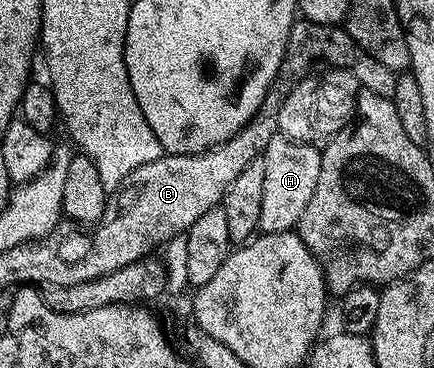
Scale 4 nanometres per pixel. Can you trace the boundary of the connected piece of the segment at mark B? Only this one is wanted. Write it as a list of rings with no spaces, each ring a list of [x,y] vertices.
[[[302,17],[296,18],[291,26],[281,69],[271,82],[271,89],[259,112],[248,121],[247,126],[242,127],[232,139],[208,151],[199,151],[195,155],[164,153],[157,161],[141,165],[141,169],[133,169],[131,176],[125,180],[126,185],[108,198],[103,218],[94,224],[92,231],[95,232],[91,239],[83,232],[86,230],[82,226],[63,221],[43,239],[21,244],[17,255],[27,266],[22,282],[27,285],[45,282],[43,284],[72,287],[93,281],[150,256],[155,243],[167,243],[174,235],[182,236],[193,221],[197,221],[197,217],[222,204],[233,181],[237,181],[246,167],[267,150],[279,126],[279,110],[285,97],[308,78],[310,71],[307,70],[318,63],[327,63],[323,65],[328,68],[349,69],[357,77],[362,90],[372,91],[386,99],[394,96],[396,72],[385,69],[381,61],[369,57],[369,53],[365,53],[365,49],[361,49],[342,26],[317,25]]]

